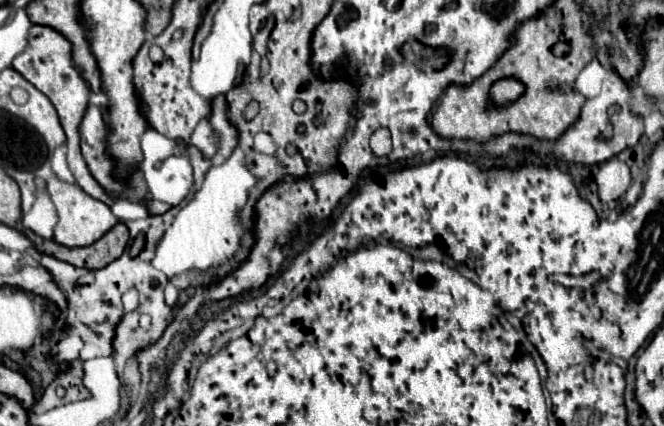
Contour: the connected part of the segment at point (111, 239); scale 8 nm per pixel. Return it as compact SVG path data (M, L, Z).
M118 224L110 232L106 232L100 240L84 248L66 248L66 246L60 246L56 240L44 240L44 238L38 238L38 240L34 238L32 242L36 244L38 250L46 254L54 254L58 260L66 260L80 268L96 270L96 268L108 266L112 260L120 256L120 252L126 248L126 242L128 242L128 228L126 224Z

